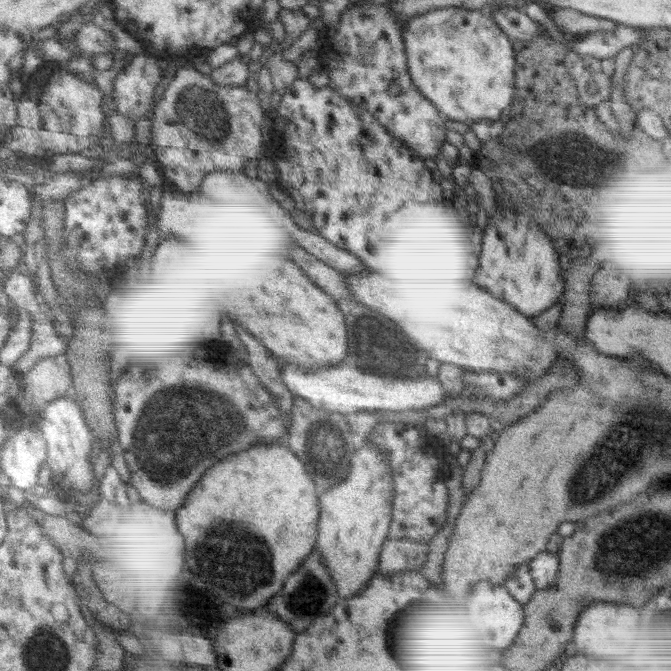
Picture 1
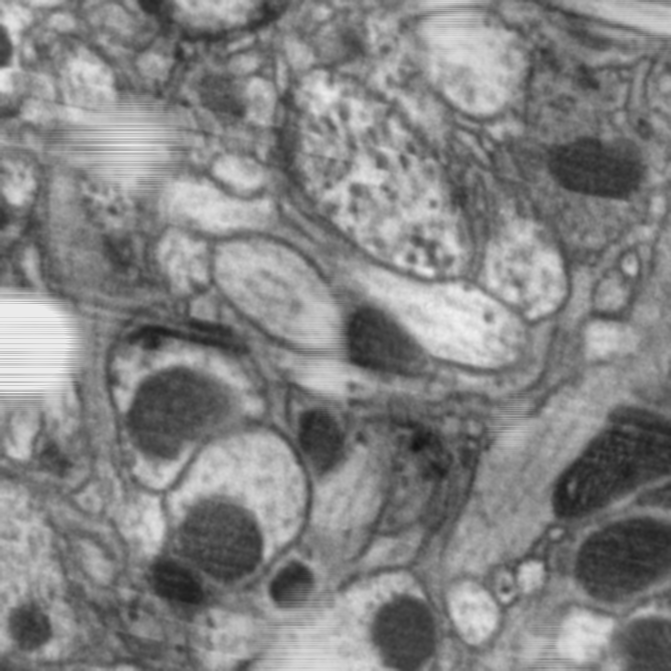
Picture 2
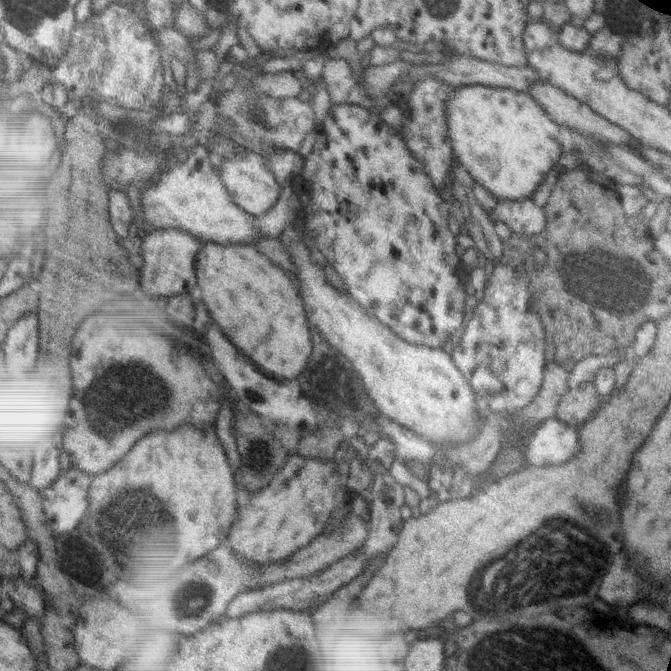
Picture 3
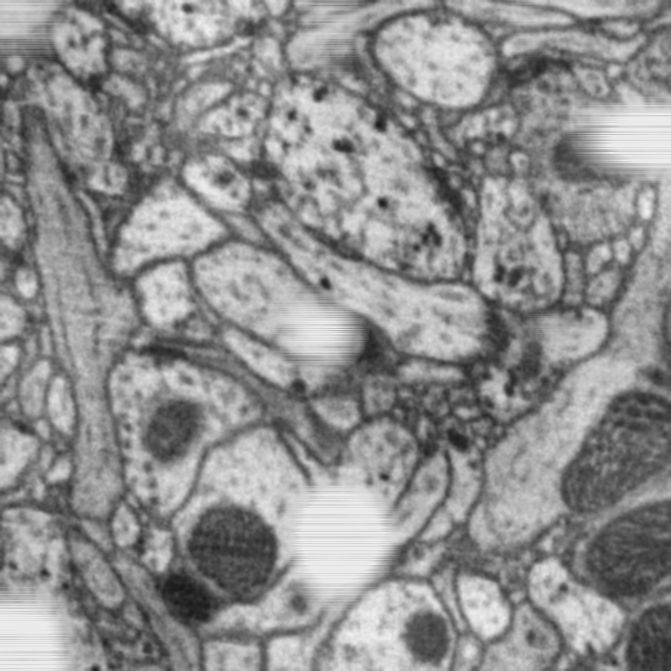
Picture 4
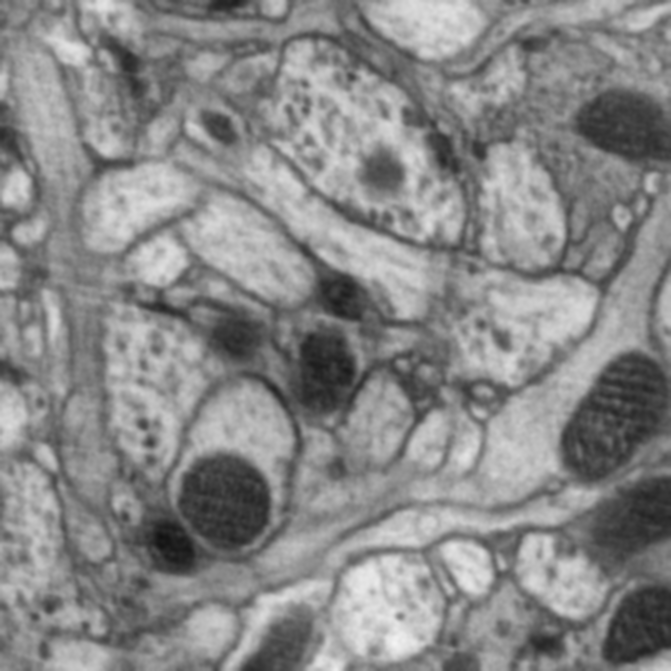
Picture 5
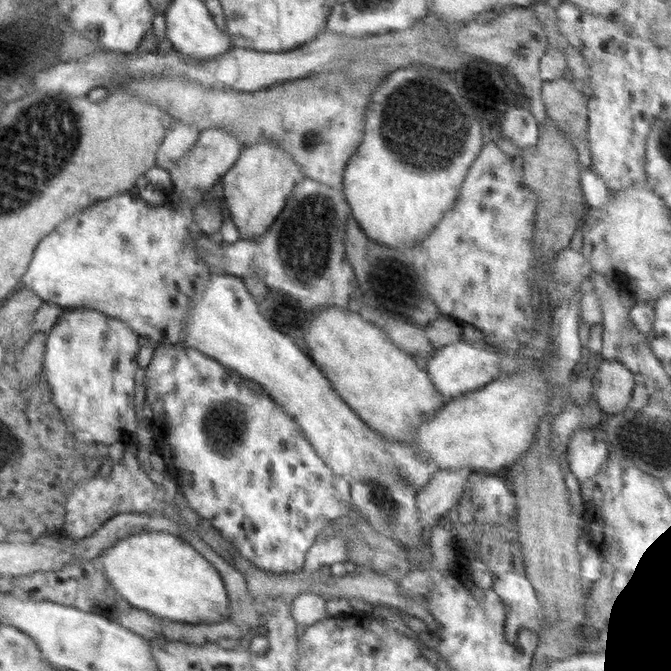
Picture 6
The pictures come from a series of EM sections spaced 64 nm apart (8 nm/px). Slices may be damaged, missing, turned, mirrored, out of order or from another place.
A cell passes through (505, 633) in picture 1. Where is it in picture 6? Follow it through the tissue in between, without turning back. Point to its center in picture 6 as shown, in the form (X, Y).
(190, 26)

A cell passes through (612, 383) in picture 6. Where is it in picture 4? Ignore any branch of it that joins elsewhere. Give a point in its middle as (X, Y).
(9, 320)

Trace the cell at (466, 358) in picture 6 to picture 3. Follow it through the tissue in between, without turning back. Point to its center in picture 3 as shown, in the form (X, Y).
(171, 257)

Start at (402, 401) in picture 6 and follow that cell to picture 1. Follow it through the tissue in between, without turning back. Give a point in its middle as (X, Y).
(279, 304)

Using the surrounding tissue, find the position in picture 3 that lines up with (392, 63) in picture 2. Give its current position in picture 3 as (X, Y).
(430, 123)

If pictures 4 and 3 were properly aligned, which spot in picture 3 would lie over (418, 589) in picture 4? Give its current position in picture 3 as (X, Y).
(300, 628)

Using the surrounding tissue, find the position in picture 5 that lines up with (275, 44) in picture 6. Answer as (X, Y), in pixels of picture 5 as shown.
(383, 559)

